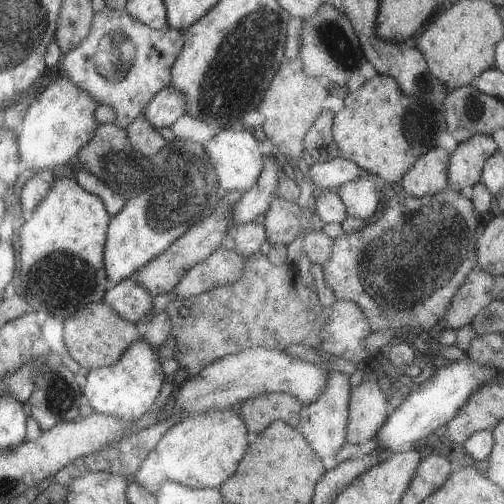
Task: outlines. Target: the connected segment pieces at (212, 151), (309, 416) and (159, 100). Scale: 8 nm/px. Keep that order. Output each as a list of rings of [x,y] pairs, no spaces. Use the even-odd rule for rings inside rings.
[[[244,129],[240,131],[221,130],[217,133],[204,144],[204,152],[208,154],[208,160],[216,172],[218,184],[224,190],[248,191],[258,182],[262,168],[264,168],[264,156],[260,150],[261,142]]]
[[[329,372],[326,388],[318,400],[303,404],[300,410],[300,423],[297,430],[304,436],[313,452],[321,459],[336,458],[346,444],[346,424],[348,424],[348,406],[351,389],[348,376],[340,372]]]
[[[172,86],[165,87],[146,104],[142,118],[156,130],[170,127],[181,116],[186,115],[186,96]]]

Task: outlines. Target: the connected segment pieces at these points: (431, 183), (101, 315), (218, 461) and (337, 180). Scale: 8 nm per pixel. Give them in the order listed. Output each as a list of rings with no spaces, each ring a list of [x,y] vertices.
[[[432,147],[428,152],[418,156],[412,168],[402,176],[397,189],[406,192],[412,198],[424,198],[448,189],[446,170],[450,156],[448,150]]]
[[[98,301],[74,312],[70,318],[63,320],[64,344],[80,367],[94,369],[97,367],[112,366],[120,360],[122,354],[138,340],[143,339],[141,326],[135,326],[118,316],[103,301]]]
[[[232,408],[212,410],[174,422],[135,472],[136,483],[152,495],[166,480],[189,488],[219,488],[236,472],[249,446],[247,434],[246,422]]]
[[[344,157],[329,162],[314,162],[308,170],[308,176],[312,178],[317,191],[336,190],[342,184],[358,180],[364,174],[354,162]]]

